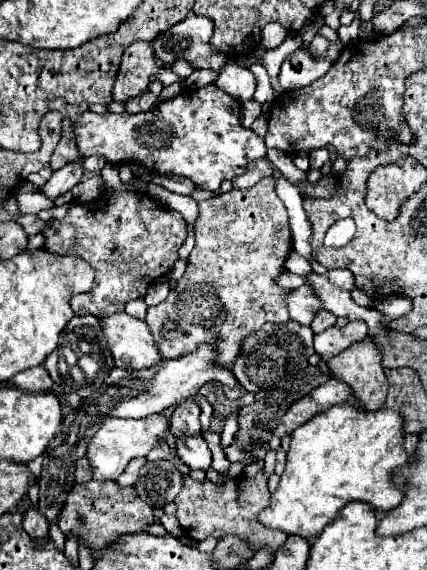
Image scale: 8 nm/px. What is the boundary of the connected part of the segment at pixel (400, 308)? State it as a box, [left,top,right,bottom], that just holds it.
[375,296,411,323]

